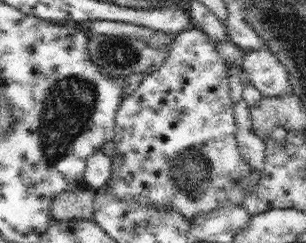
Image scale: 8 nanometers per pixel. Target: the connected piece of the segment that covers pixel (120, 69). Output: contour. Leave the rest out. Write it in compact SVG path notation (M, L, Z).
M87 33L92 62L117 79L138 72L148 75L156 71L168 55L165 47L152 47L137 37Z

